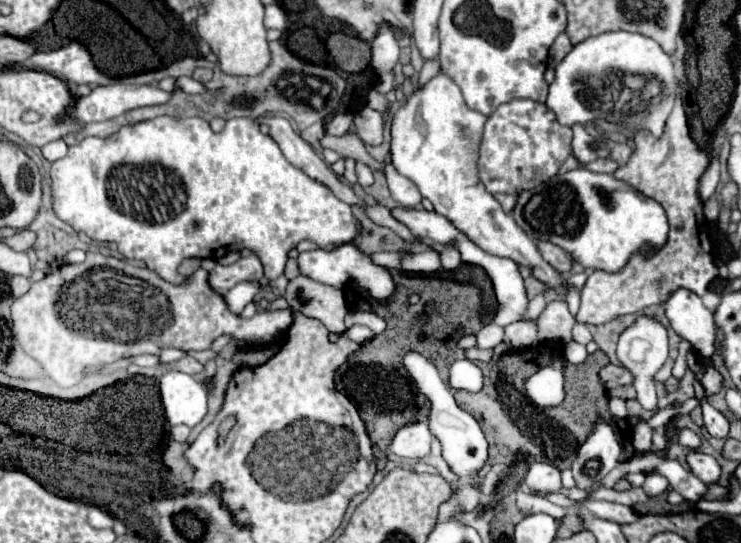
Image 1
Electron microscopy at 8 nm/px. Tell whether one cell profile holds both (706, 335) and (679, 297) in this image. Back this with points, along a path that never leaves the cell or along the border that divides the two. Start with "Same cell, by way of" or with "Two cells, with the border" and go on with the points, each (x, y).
Same cell, by way of (686, 315)

